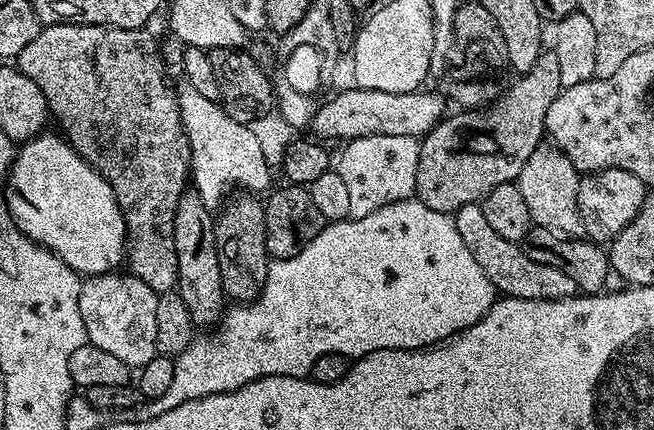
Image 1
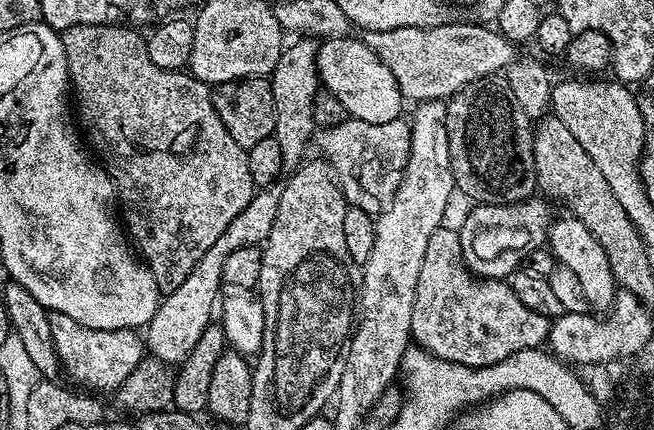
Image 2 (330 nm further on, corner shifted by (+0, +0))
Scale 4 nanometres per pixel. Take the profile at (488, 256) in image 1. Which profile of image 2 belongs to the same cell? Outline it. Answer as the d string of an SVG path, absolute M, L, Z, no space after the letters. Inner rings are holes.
M448 227L434 230L426 242L426 258L418 270L412 340L430 346L434 356L471 368L501 361L523 348L541 347L549 339L549 317L522 306L511 283L504 280L490 280L488 289L480 288L481 281L464 264L459 231Z

